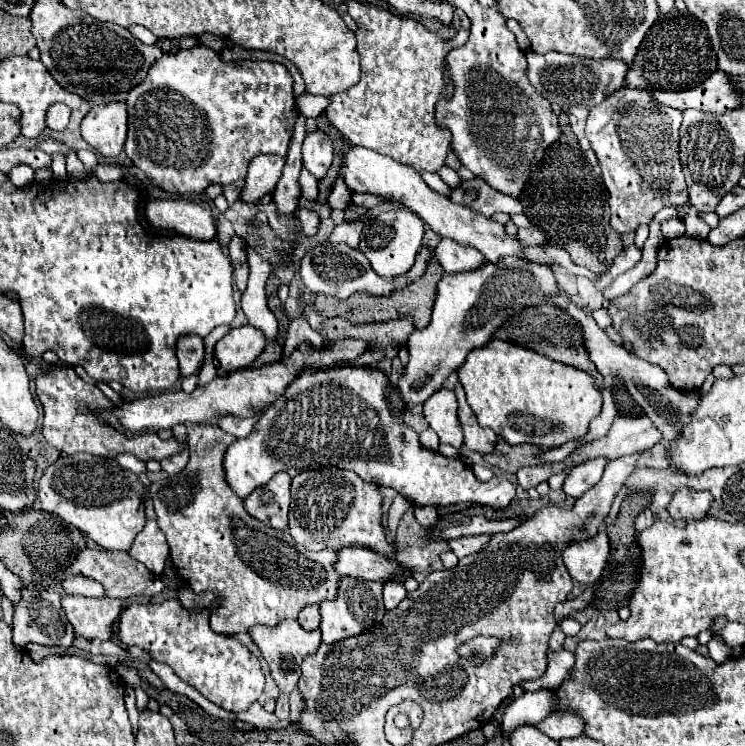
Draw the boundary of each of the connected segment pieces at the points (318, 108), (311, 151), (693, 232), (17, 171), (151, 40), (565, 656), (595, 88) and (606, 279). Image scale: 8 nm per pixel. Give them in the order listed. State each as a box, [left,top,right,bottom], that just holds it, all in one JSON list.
[[296,95,328,117],[302,131,332,179],[684,207,711,239],[8,165,34,189],[128,25,156,45],[520,649,574,693],[528,51,628,121],[596,243,642,291]]

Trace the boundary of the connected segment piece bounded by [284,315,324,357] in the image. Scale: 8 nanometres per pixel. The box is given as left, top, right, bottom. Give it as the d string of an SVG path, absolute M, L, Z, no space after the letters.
M304 315L296 317L294 321L290 321L288 325L288 335L284 341L284 357L292 353L292 349L296 349L296 345L300 345L302 341L310 341L312 345L322 345L322 335L316 333L310 325L308 319Z

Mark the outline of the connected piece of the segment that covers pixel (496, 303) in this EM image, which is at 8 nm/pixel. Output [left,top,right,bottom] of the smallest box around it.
[394,257,558,415]

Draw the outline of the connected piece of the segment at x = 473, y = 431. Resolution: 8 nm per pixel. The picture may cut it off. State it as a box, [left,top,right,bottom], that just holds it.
[454,383,496,453]

